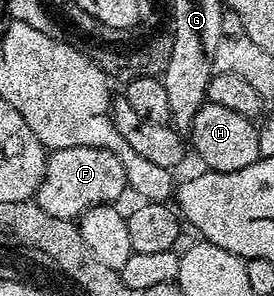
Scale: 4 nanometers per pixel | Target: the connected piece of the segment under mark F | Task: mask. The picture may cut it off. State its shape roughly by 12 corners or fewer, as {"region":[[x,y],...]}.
{"region":[[111,151],[48,155],[34,201],[50,217],[79,220],[126,193]]}

